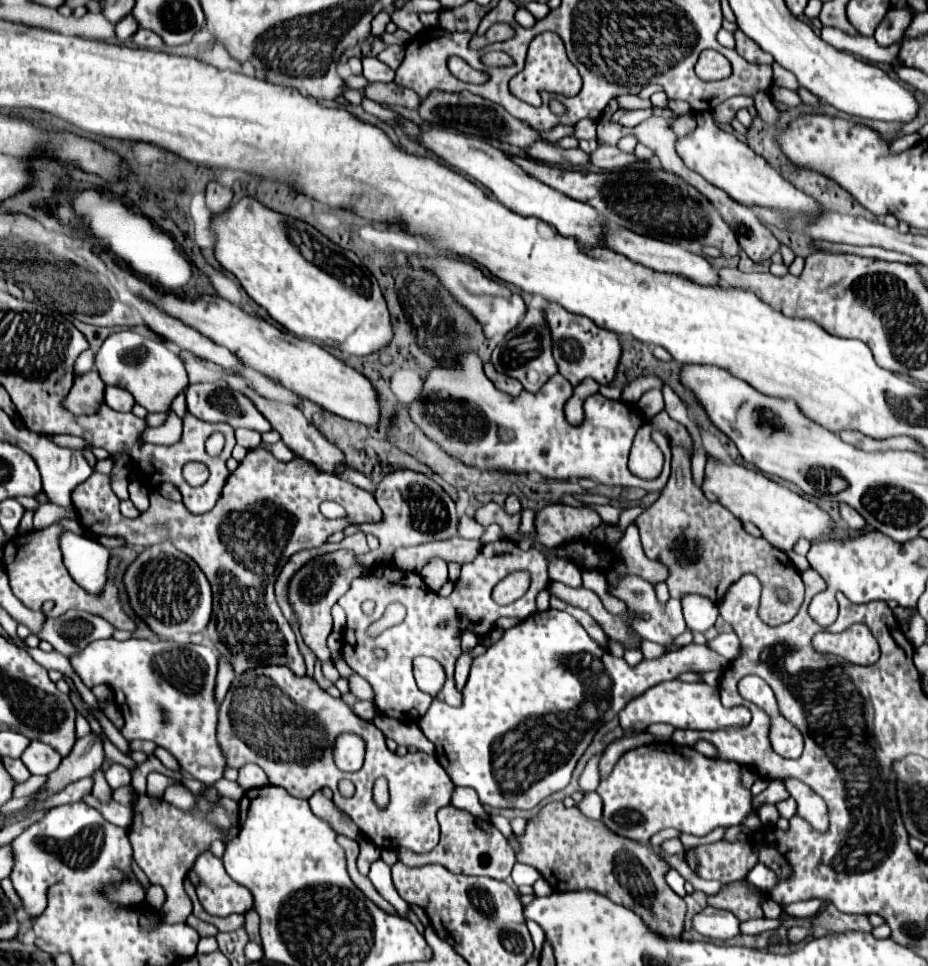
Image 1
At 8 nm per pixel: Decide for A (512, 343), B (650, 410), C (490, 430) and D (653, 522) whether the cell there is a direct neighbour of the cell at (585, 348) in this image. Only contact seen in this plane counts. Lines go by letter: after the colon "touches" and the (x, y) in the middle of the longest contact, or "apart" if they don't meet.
A: touches (550, 338)
B: apart
C: touches (565, 378)
D: apart

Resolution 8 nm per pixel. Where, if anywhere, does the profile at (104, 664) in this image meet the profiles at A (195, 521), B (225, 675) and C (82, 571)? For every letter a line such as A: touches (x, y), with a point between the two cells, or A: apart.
A: touches (214, 649)
B: touches (215, 682)
C: apart

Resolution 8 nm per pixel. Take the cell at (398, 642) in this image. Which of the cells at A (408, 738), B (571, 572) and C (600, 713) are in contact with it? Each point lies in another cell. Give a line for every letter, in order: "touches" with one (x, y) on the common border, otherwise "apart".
A: touches (395, 718)
B: touches (547, 567)
C: touches (443, 702)

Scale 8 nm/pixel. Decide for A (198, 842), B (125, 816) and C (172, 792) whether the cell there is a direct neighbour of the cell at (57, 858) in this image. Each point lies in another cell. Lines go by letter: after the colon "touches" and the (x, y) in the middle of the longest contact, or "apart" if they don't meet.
A: touches (130, 844)
B: touches (102, 816)
C: apart

